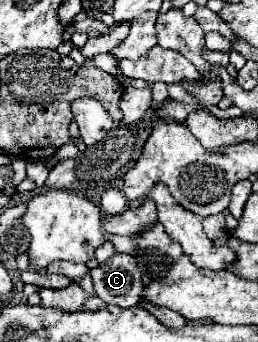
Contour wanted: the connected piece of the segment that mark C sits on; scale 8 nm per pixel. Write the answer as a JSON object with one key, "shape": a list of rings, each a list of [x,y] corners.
{"shape":[[[113,254],[91,270],[91,278],[97,296],[105,304],[131,308],[141,300],[141,272],[135,266],[135,258],[129,254]]]}

